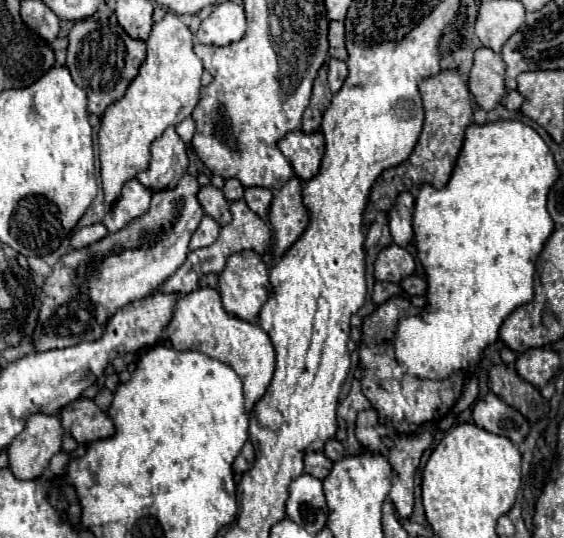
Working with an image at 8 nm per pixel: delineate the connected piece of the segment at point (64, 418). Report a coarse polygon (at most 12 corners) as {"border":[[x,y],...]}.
{"border":[[93,400],[61,410],[61,426],[77,442],[115,434]]}

